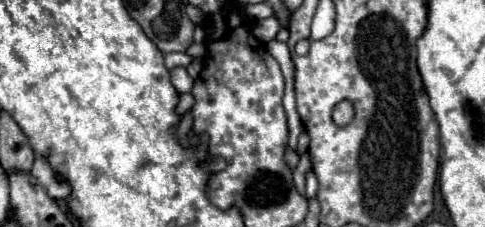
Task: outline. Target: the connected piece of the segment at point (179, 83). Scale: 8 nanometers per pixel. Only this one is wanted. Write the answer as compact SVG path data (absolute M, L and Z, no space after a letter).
M182 66L170 70L170 82L176 88L176 92L190 92L192 84L194 84L194 80L188 76L186 68L182 68Z

